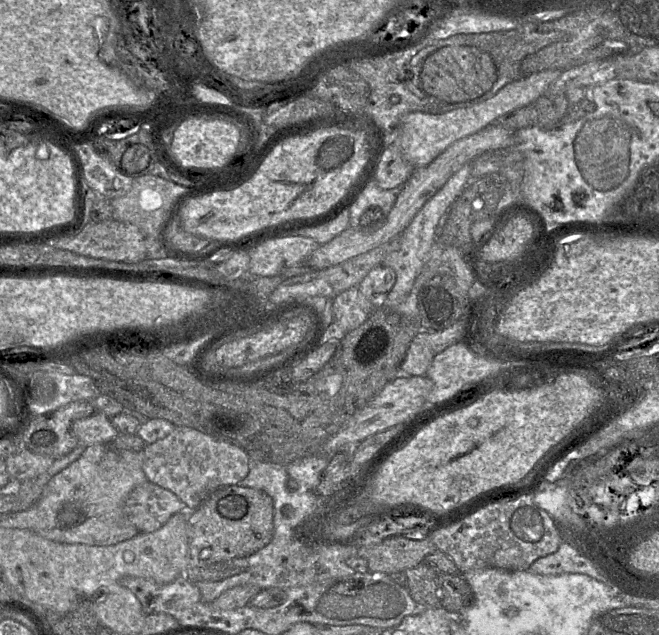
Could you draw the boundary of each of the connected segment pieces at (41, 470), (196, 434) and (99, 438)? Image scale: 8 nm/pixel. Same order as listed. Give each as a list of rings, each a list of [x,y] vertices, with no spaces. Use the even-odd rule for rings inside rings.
[[[27,449],[7,457],[6,467],[13,482],[42,477],[55,459],[49,456],[35,454]]]
[[[176,426],[165,438],[146,444],[143,452],[143,471],[147,481],[174,493],[186,505],[186,510],[196,509],[211,493],[221,487],[239,484],[251,468],[251,457],[240,446],[185,426]]]
[[[103,413],[76,420],[72,424],[72,433],[78,439],[78,444],[86,446],[111,444],[119,434],[110,418]]]

